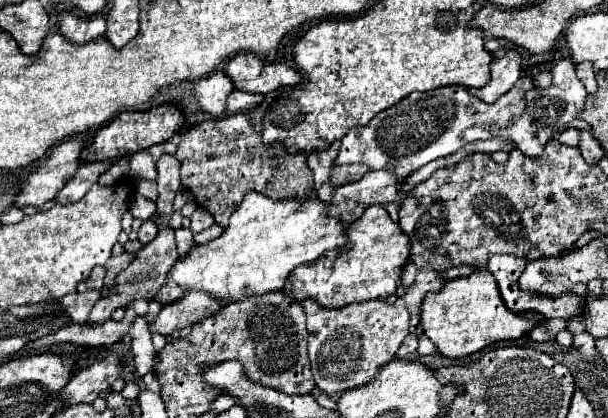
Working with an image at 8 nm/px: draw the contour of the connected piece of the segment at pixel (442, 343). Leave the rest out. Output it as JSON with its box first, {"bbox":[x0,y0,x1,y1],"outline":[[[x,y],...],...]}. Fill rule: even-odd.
{"bbox":[421,271,533,359],"outline":[[[475,271],[469,277],[451,279],[439,293],[429,293],[421,303],[423,335],[431,339],[439,355],[449,359],[477,353],[497,341],[519,339],[523,333],[529,333],[533,325],[533,321],[521,319],[505,307],[499,287],[489,271]]]}

